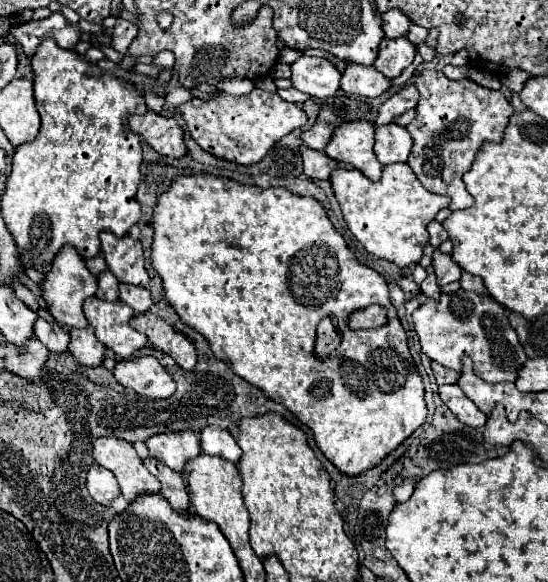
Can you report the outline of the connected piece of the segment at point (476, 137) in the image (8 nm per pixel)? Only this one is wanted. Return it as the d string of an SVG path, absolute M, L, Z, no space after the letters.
M424 69L414 83L420 91L416 117L406 125L414 139L408 165L418 181L432 193L448 195L450 209L466 209L474 197L466 191L462 175L472 167L474 155L484 141L500 141L506 121L514 113L512 105L500 91L484 89L468 79L452 81L442 71Z

